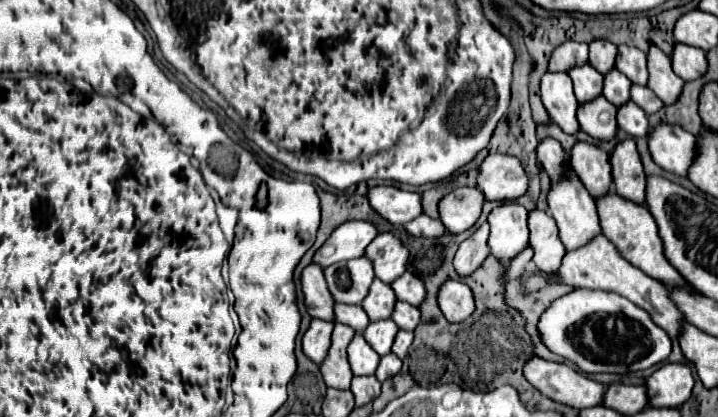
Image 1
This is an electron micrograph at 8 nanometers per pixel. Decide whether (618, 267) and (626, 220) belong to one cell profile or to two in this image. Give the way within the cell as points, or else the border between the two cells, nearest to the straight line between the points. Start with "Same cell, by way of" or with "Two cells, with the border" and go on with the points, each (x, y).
Two cells, with the border (602, 234), (615, 245), (617, 251), (627, 261), (631, 262), (631, 265), (638, 267), (643, 273), (669, 288)

